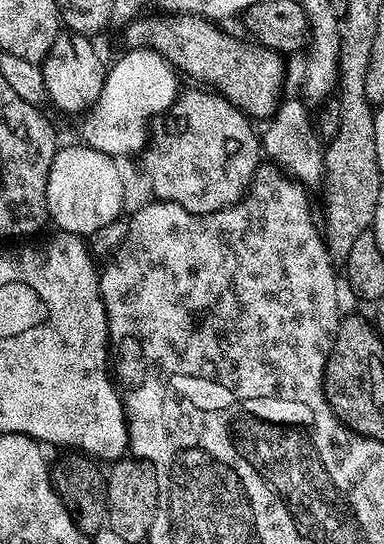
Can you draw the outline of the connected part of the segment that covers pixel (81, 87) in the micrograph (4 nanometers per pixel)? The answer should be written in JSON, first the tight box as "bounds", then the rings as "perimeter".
{"bounds":[41,31,105,114],"perimeter":[[[60,31],[53,47],[49,47],[47,57],[41,62],[47,101],[55,104],[63,113],[82,114],[90,109],[98,101],[103,90],[105,64],[103,65],[99,57],[100,50],[95,48],[90,36]]]}

